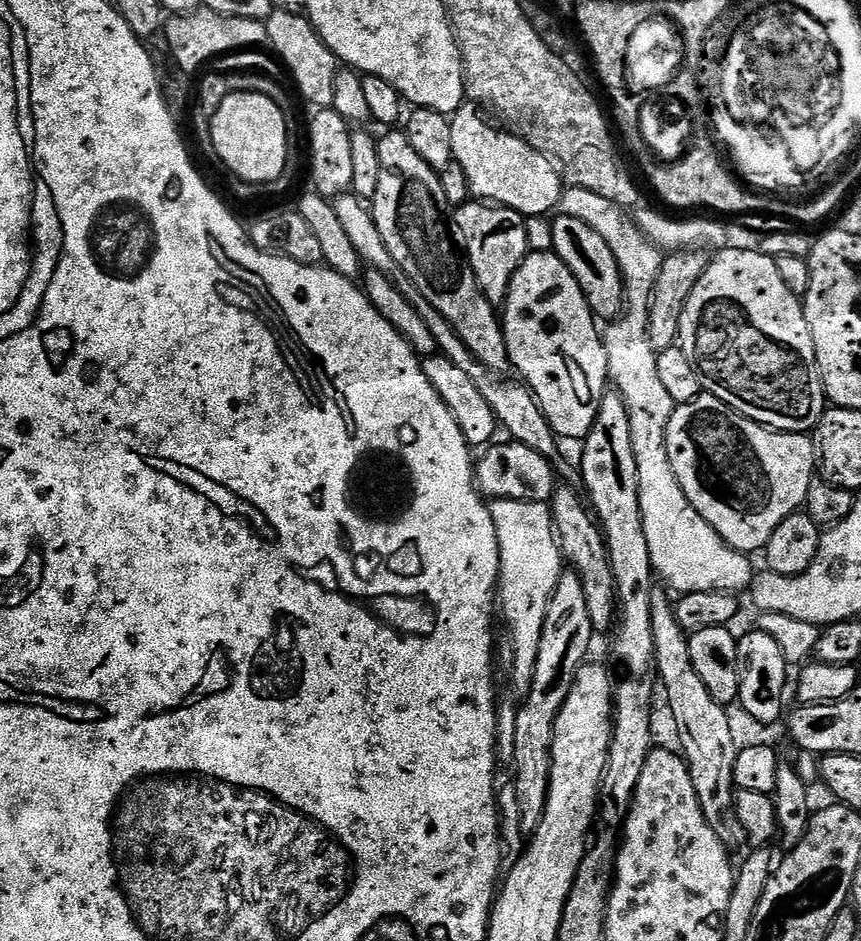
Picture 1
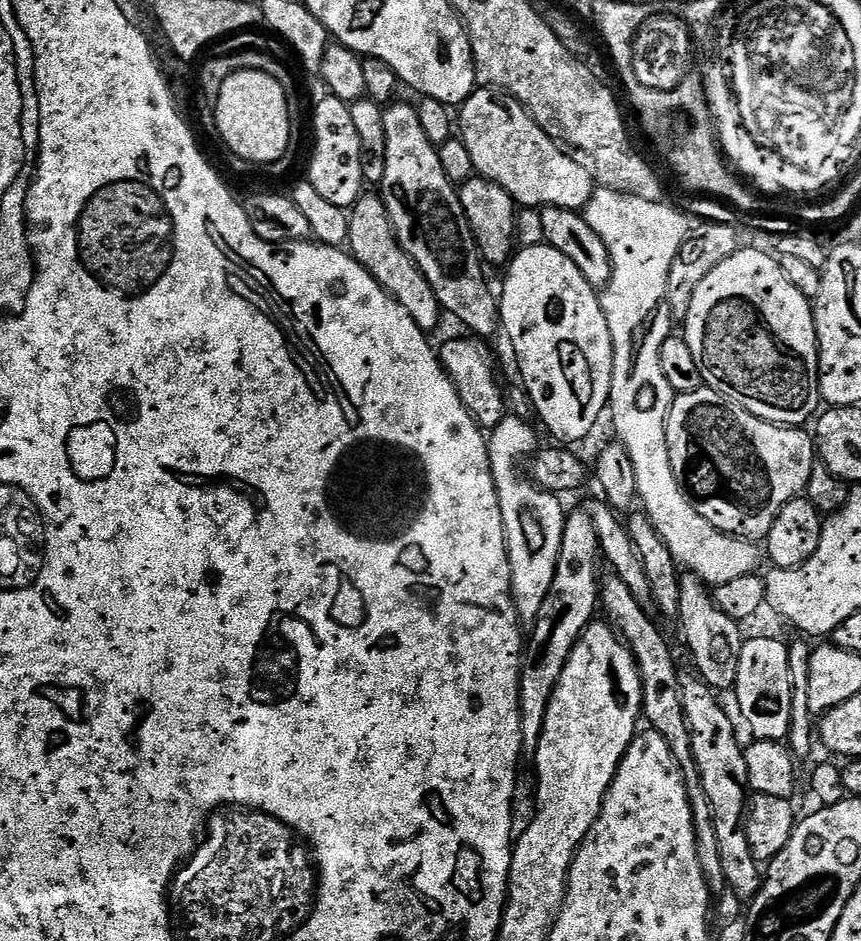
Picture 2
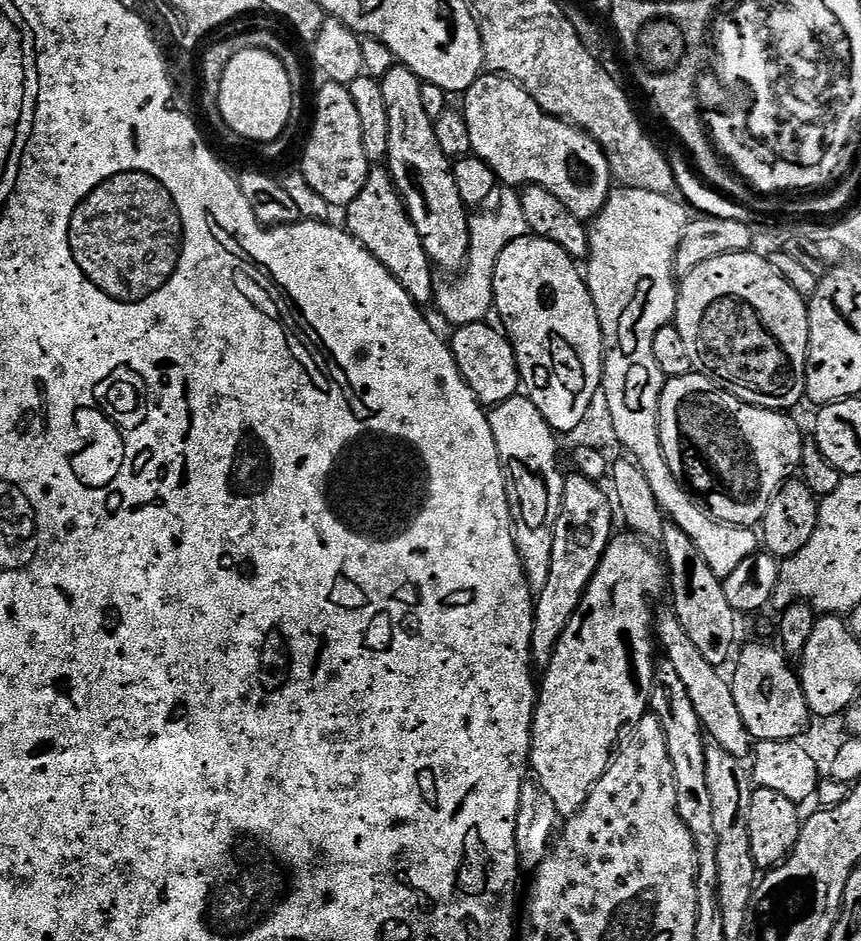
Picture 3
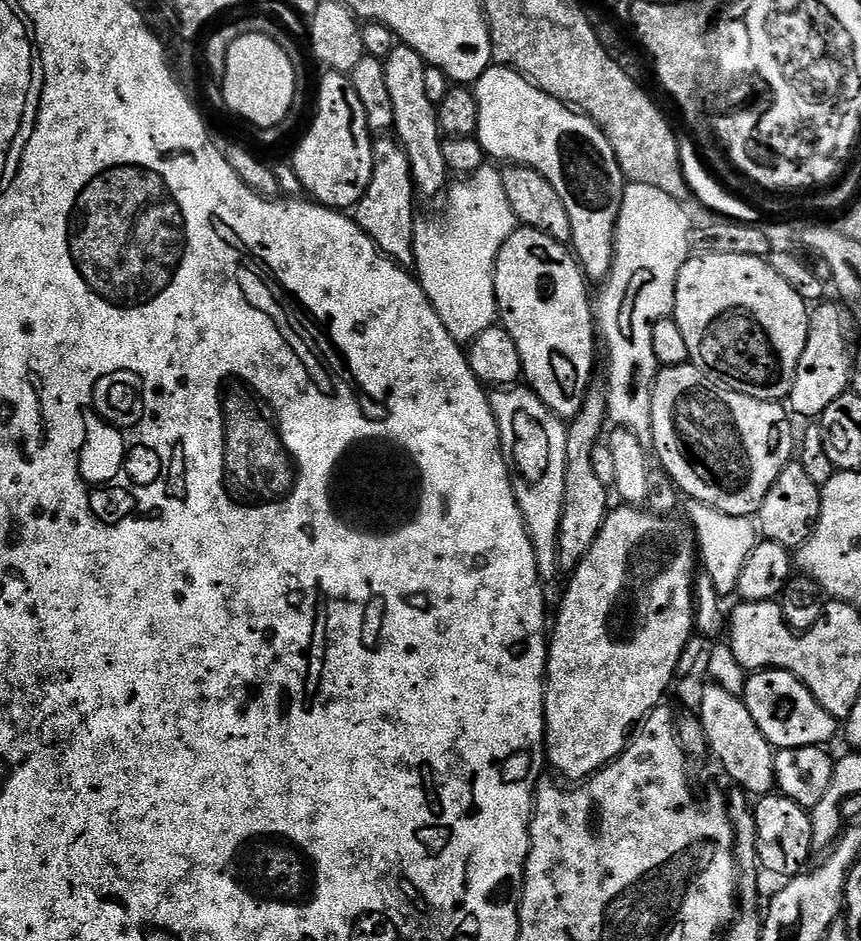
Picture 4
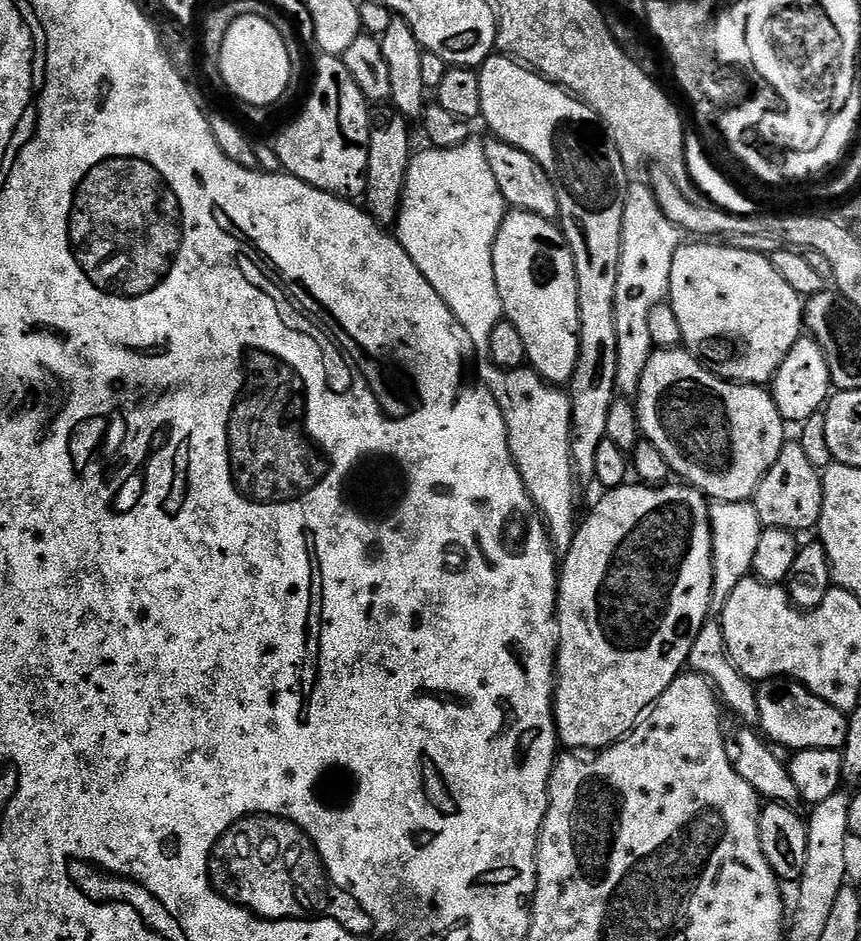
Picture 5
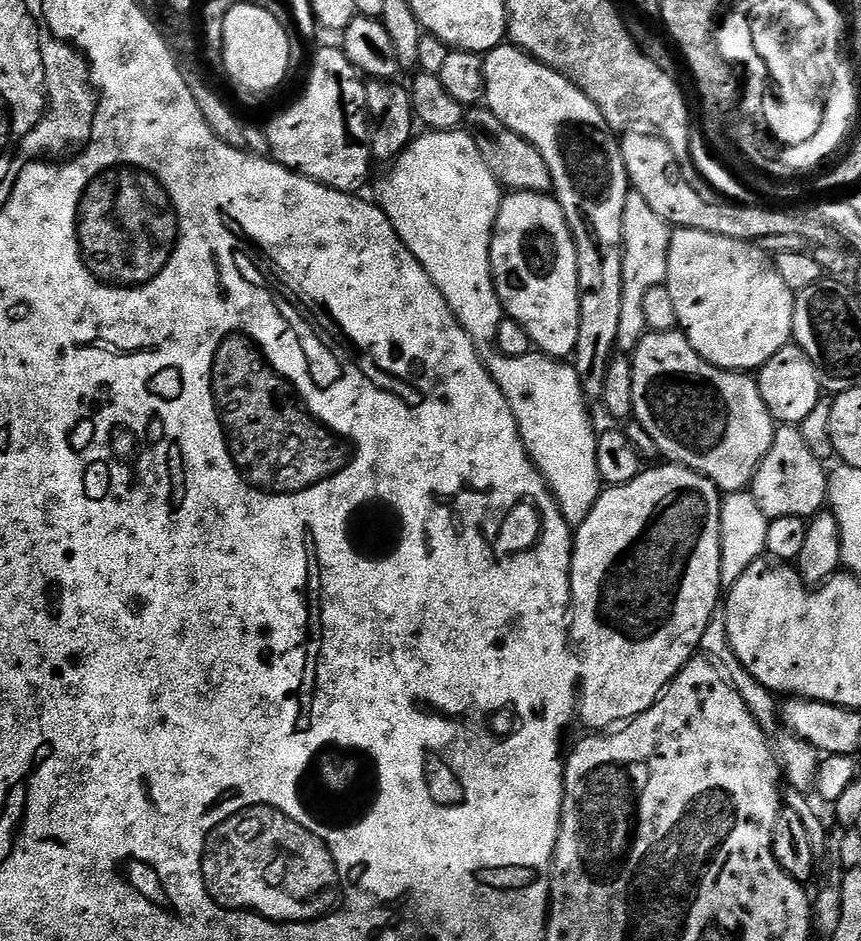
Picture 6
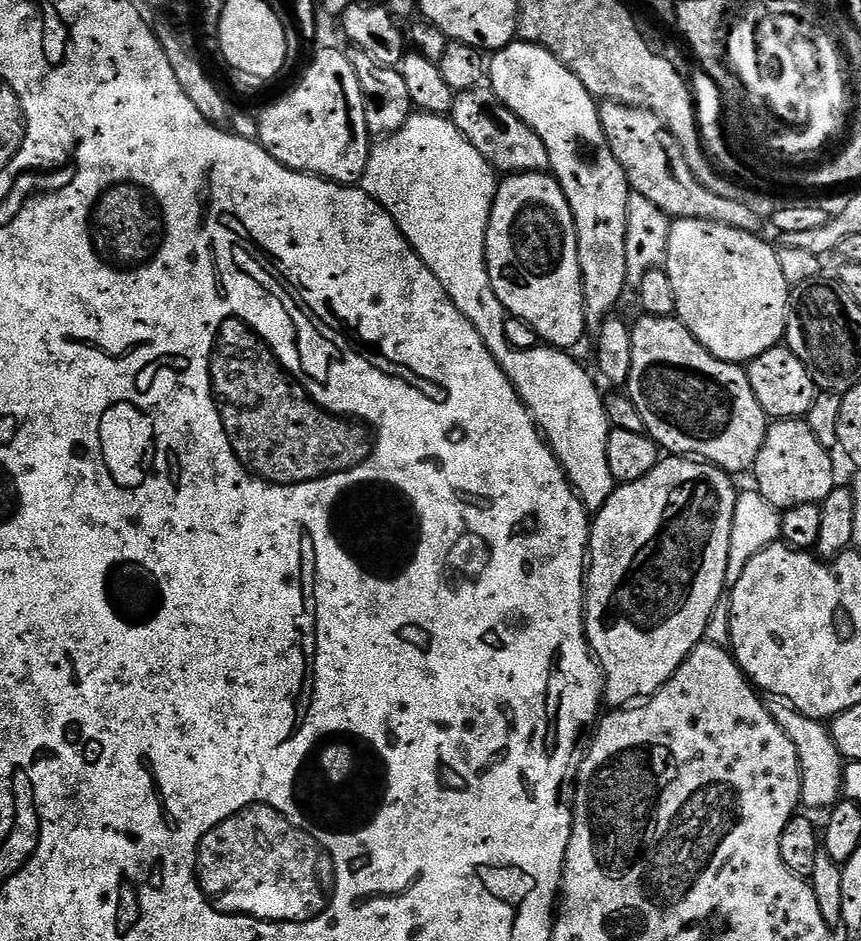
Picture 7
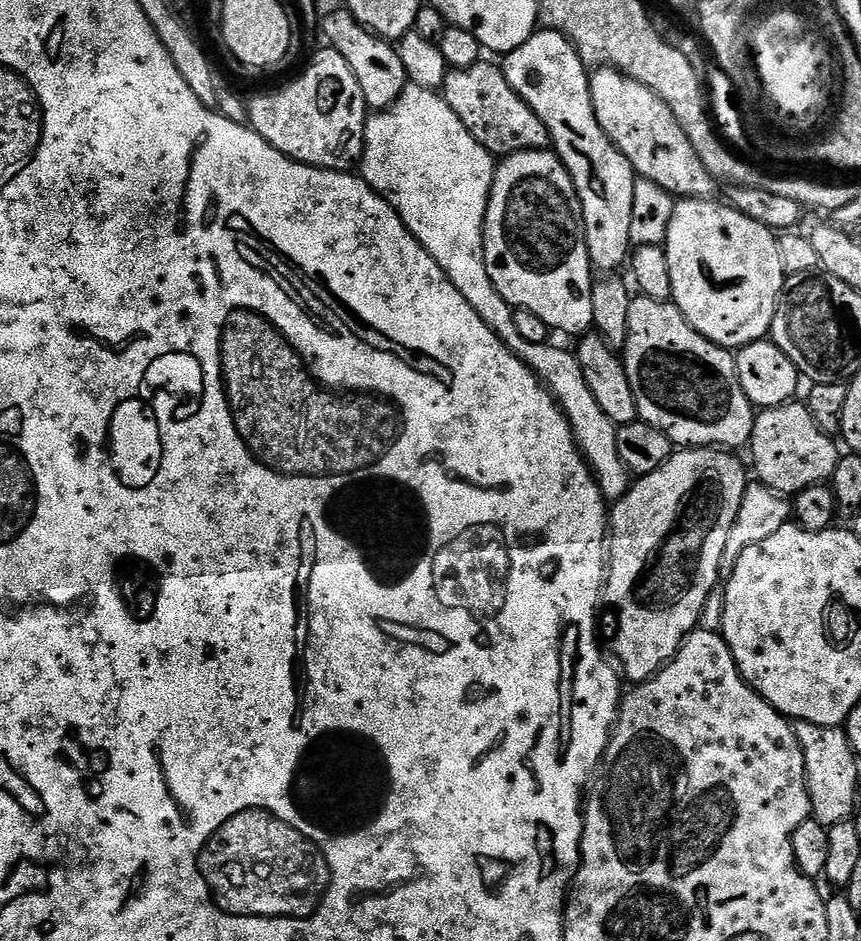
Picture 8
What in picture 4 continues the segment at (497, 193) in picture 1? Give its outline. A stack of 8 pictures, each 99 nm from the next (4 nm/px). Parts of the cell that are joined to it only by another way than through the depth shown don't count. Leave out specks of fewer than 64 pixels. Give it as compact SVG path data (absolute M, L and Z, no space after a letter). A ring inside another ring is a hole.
M489 66L474 91L478 102L475 139L483 146L485 157L538 170L558 190L558 198L570 214L574 255L589 281L603 282L616 253L616 223L626 183L610 138L590 117L546 94L514 68Z

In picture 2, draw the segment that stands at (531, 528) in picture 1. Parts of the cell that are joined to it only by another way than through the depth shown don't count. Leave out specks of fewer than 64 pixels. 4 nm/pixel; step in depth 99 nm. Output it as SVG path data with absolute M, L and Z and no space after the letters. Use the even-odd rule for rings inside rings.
M512 414L505 415L504 420L487 433L486 439L488 465L492 467L492 477L500 499L504 541L508 547L512 601L516 604L516 613L520 620L531 622L538 618L538 610L542 610L542 602L546 602L546 594L550 592L550 582L554 582L566 508L560 505L561 497L557 493L546 492L536 487L525 473L524 477L516 469L516 460L535 453L538 448L536 434L526 421L519 420Z

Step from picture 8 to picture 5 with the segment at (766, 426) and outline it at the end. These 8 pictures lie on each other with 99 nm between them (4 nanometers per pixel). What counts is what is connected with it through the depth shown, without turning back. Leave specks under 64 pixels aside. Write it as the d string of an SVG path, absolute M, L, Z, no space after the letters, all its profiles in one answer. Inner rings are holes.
M785 442L774 466L762 478L756 487L754 503L758 518L764 528L781 528L787 532L803 534L807 528L815 529L822 514L824 481L821 469L806 458L806 450L798 442Z

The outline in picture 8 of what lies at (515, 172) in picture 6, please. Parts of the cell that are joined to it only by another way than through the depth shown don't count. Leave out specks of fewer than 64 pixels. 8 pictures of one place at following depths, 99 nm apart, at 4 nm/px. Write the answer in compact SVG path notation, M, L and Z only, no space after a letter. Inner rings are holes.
M481 62L469 68L451 69L443 77L442 95L450 110L458 114L462 126L466 126L469 134L493 157L513 156L516 152L543 152L549 147L548 128L512 89L499 63Z

